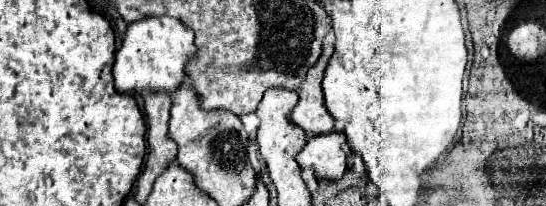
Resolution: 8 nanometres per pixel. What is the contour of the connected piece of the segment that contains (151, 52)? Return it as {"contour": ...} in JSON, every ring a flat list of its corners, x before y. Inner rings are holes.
{"contour":[[143,17,133,21,125,29,125,37,117,51,113,65,115,87,123,93,141,91,165,91,175,93,175,89,185,79,185,63,195,55,193,31,175,17]]}

